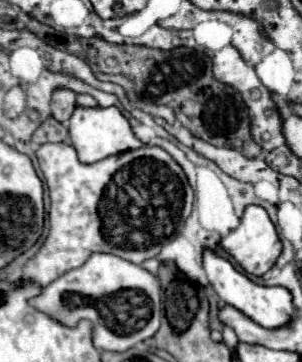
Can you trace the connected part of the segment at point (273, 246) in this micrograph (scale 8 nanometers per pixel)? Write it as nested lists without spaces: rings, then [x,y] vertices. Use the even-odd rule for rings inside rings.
[[[249,205],[241,217],[239,227],[233,229],[227,237],[223,237],[219,241],[219,245],[243,267],[245,273],[255,275],[255,277],[261,277],[263,273],[267,273],[275,265],[275,261],[281,253],[281,241],[277,237],[275,225],[271,223],[267,211],[259,205]]]

